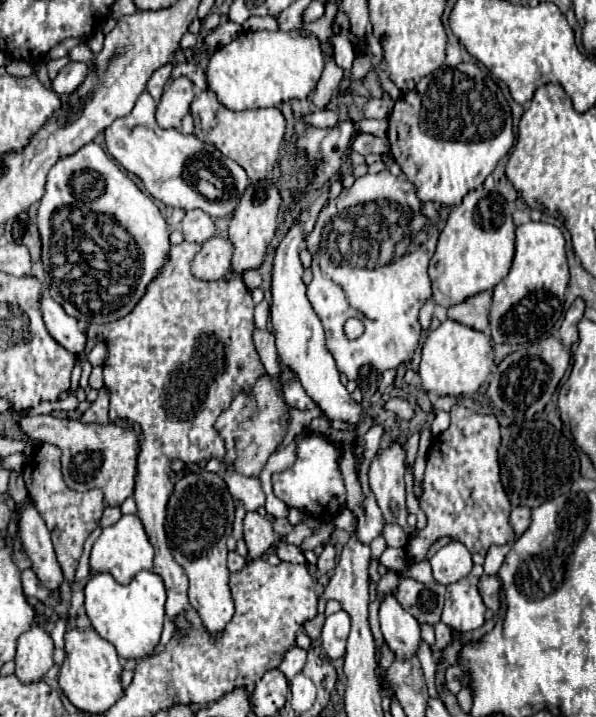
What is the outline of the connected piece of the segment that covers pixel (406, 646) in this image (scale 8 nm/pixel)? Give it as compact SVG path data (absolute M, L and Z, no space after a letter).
M393 594L385 596L379 608L381 632L395 656L417 656L421 646L419 622L401 608Z

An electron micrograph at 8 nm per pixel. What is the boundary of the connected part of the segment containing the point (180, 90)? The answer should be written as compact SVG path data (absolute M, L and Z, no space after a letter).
M185 76L171 80L165 86L163 98L157 106L157 124L161 128L181 128L183 116L189 112L189 104L193 102L193 86Z

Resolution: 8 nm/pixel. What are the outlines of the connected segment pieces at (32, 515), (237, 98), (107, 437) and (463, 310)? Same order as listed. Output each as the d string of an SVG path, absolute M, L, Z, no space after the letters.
M23 506L19 510L19 540L23 544L23 550L29 554L39 580L47 588L59 588L63 574L55 560L51 536L45 528L45 520L41 520L39 512L33 506Z
M247 30L231 44L215 50L207 68L207 84L229 110L267 108L291 100L305 100L317 88L323 68L325 52L321 40L309 30Z
M27 416L21 420L21 428L27 436L61 450L61 470L69 488L77 492L99 488L103 492L105 506L121 506L121 502L133 494L139 444L131 430L115 424L99 426L75 420L57 420L53 416Z
M487 290L451 306L449 318L465 326L471 326L475 330L487 330L489 308L491 308L491 292Z

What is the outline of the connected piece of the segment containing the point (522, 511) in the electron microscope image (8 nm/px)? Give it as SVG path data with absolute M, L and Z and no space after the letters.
M517 506L511 510L511 524L517 536L521 536L531 524L531 510L527 506Z

